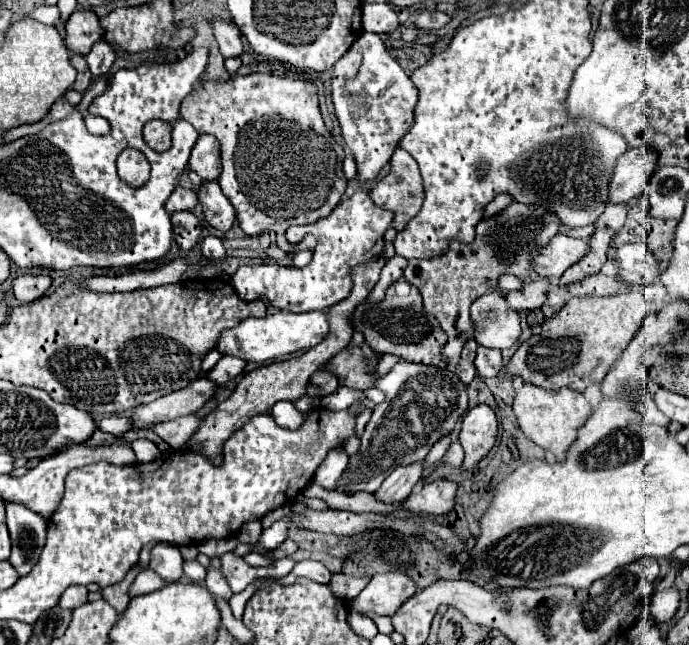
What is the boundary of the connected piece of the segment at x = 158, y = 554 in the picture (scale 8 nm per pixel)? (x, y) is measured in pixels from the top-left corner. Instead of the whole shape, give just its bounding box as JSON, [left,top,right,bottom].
[150,544,182,582]

